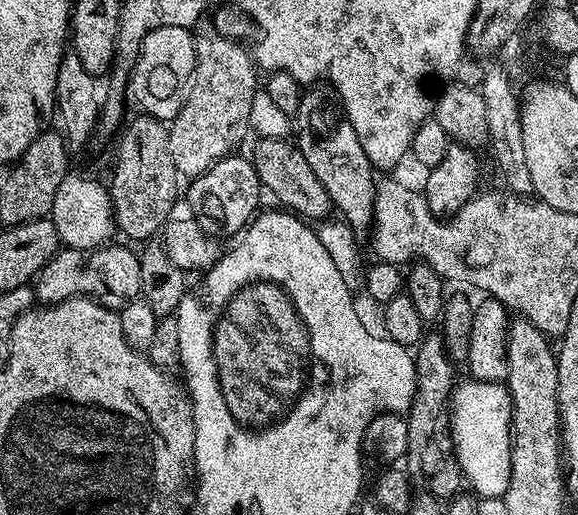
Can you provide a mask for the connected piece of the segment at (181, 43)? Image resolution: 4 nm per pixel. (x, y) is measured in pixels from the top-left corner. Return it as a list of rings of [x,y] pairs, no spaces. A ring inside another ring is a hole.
[[[158,27],[146,35],[140,44],[140,54],[134,63],[130,74],[130,97],[140,104],[138,107],[140,113],[149,113],[151,117],[157,117],[160,121],[170,123],[182,111],[184,101],[188,98],[188,87],[192,83],[194,67],[196,66],[196,43],[197,38],[192,29],[183,29],[182,27]]]

